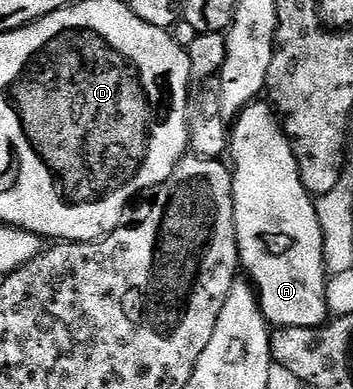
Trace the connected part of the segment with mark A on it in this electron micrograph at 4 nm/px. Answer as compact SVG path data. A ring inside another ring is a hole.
M251 102L249 107L243 107L241 115L237 116L236 122L230 131L230 145L228 148L228 159L232 164L232 198L234 199L234 213L236 217L236 240L239 242L239 257L241 259L241 270L250 274L253 290L256 292L259 307L262 308L262 316L267 324L275 328L285 329L288 327L321 327L327 322L328 312L326 310L326 285L328 282L328 272L323 263L322 235L320 221L317 220L319 208L314 205L315 200L304 189L298 162L294 156L294 150L290 147L290 141L286 138L286 133L282 129L279 116L269 102Z

